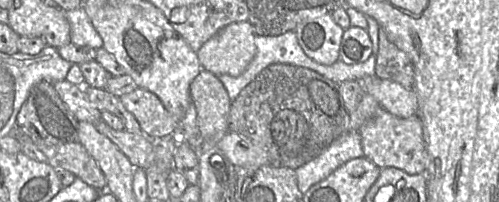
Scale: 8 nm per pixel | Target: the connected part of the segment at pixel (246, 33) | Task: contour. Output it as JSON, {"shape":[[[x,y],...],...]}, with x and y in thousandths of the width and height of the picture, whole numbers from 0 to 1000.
{"shape":[[[499,104],[459,119],[395,252],[405,342],[435,376],[479,376],[513,267],[509,188],[511,153]]]}

